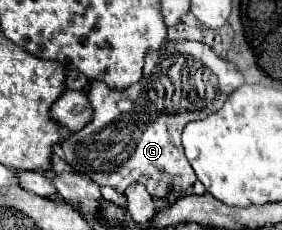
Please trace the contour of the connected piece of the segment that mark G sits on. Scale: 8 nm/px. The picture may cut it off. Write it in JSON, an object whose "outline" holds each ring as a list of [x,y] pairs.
{"outline":[[[166,41],[160,51],[148,51],[148,59],[144,63],[144,79],[136,85],[132,85],[128,91],[120,91],[120,95],[112,95],[104,83],[92,83],[88,101],[92,107],[94,117],[90,123],[72,133],[68,139],[64,139],[62,151],[64,161],[82,175],[88,175],[98,185],[110,185],[118,193],[124,193],[124,189],[138,181],[146,185],[148,193],[152,197],[170,197],[174,193],[186,193],[194,181],[196,175],[184,155],[180,135],[182,129],[196,119],[206,119],[210,113],[214,113],[218,107],[224,105],[224,99],[244,85],[242,73],[228,61],[214,55],[214,51],[198,41]]]}

